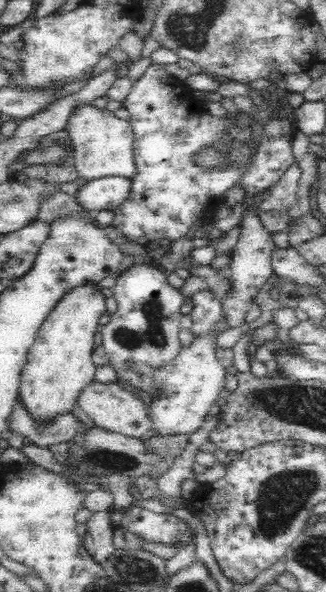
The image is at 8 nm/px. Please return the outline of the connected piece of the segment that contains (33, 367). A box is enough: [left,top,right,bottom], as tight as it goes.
[18,284,108,420]

